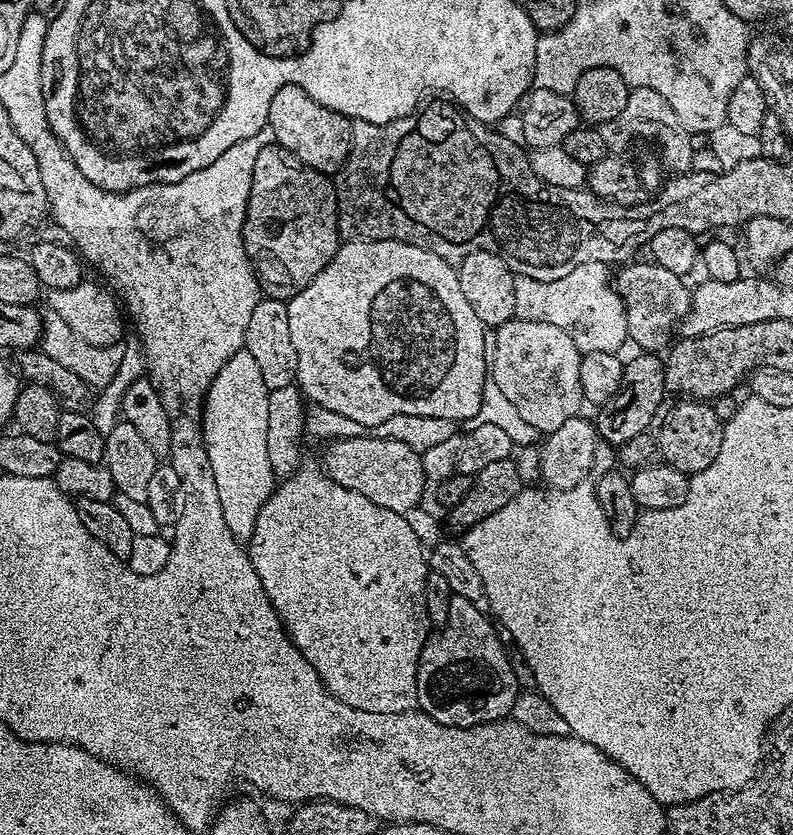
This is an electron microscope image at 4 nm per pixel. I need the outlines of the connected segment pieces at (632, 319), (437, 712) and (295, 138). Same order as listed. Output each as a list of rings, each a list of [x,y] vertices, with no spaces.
[[[651,262],[636,263],[625,263],[617,271],[621,271],[617,276],[615,273],[614,287],[616,293],[624,299],[629,341],[633,345],[636,343],[640,347],[637,349],[643,350],[645,353],[660,354],[669,347],[674,333],[680,327],[681,320],[686,318],[686,314],[690,310],[692,293],[689,285],[684,285],[685,277],[673,274],[663,266]]]
[[[449,595],[446,622],[439,625],[422,646],[416,671],[419,711],[434,718],[434,722],[459,728],[492,724],[511,717],[515,698],[522,689],[510,668],[508,648],[499,635],[497,625],[480,604]]]
[[[297,84],[282,86],[282,90],[274,94],[266,127],[274,130],[277,144],[290,150],[290,154],[302,158],[306,166],[325,174],[339,173],[352,149],[352,121],[314,102],[314,98],[310,98],[310,94],[306,94],[306,90]]]

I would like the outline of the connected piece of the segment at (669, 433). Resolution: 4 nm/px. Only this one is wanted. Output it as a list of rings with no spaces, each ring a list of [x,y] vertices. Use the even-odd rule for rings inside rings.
[[[676,398],[673,401],[673,404],[671,401],[663,409],[654,432],[664,455],[663,463],[689,474],[706,470],[706,466],[710,466],[710,462],[718,458],[718,450],[722,450],[724,420],[712,409],[711,403],[691,398]]]

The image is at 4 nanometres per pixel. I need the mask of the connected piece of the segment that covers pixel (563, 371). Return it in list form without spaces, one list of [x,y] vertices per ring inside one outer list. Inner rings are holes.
[[[515,318],[499,324],[494,330],[496,341],[490,344],[490,380],[491,383],[498,386],[498,390],[502,390],[502,394],[506,394],[506,398],[510,398],[510,402],[518,410],[518,414],[522,414],[522,418],[526,422],[530,422],[530,426],[534,426],[534,430],[538,434],[547,434],[558,430],[558,426],[562,426],[562,422],[570,422],[570,418],[574,418],[581,411],[580,404],[585,403],[582,394],[582,381],[578,375],[578,366],[580,365],[580,357],[582,355],[580,347],[574,342],[574,338],[570,338],[570,334],[566,334],[566,330],[558,330],[558,326],[550,326],[550,322],[530,322],[529,320],[517,320]]]

